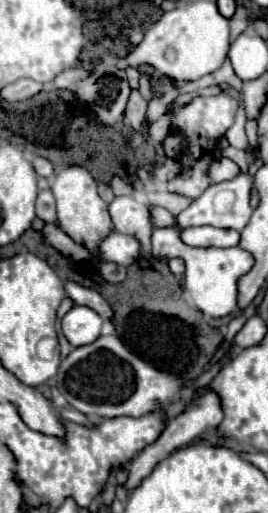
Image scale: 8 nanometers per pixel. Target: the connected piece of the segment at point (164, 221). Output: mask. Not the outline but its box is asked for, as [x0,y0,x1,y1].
[151,208,181,230]

